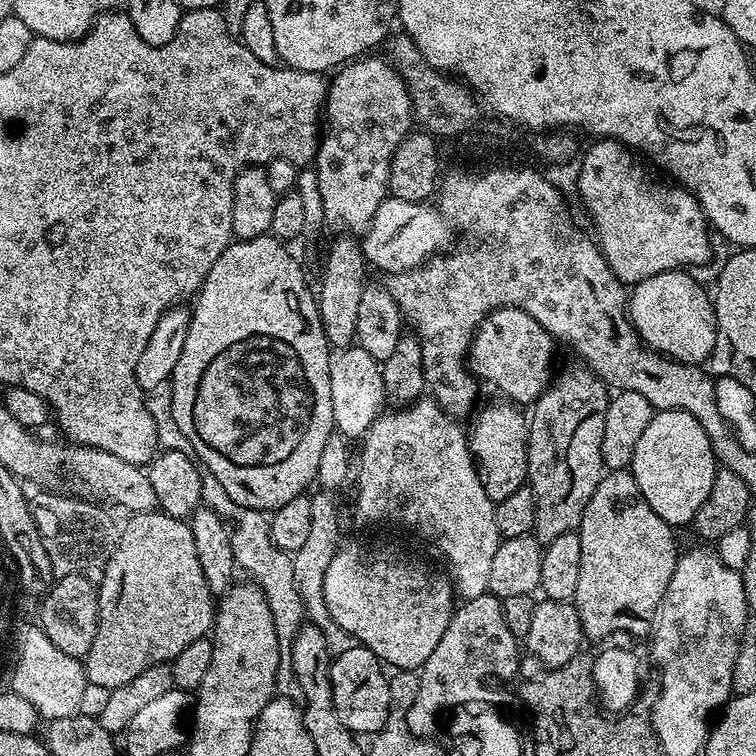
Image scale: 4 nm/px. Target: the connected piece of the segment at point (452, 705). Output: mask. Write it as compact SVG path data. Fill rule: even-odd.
M484 593L479 595L478 598L472 598L470 600L465 601L453 611L453 615L451 618L450 626L446 628L446 632L442 634L442 638L439 639L438 646L434 650L434 654L430 654L430 658L426 658L426 662L424 663L423 668L419 669L418 675L420 677L420 685L418 686L418 696L414 698L414 702L411 706L409 706L407 710L408 717L408 725L410 726L412 733L414 735L421 738L429 738L428 736L432 736L436 731L440 728L440 715L443 712L451 713L453 710L458 708L463 708L466 702L482 702L486 706L500 706L503 705L503 700L507 698L508 692L504 689L504 684L508 684L512 679L515 678L516 675L520 672L520 652L522 656L522 648L518 645L517 637L514 637L510 634L509 627L506 626L504 613L503 613L503 603L500 598L497 596L493 596L492 593Z

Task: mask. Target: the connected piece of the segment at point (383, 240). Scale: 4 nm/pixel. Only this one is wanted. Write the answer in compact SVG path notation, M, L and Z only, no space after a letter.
M391 195L381 202L362 240L367 263L392 264L397 260L400 263L397 265L404 268L418 268L441 250L447 249L450 225L444 215L430 205L428 202L406 202Z

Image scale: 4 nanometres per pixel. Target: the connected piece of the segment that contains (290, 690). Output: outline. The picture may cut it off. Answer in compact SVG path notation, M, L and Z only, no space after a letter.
M204 476L203 503L224 517L228 525L230 546L234 550L237 569L244 571L245 568L252 575L249 576L251 583L257 584L262 590L262 594L266 594L270 614L274 614L274 630L278 634L280 643L280 665L276 675L275 695L297 702L303 701L304 691L292 669L292 639L301 624L305 623L306 613L294 582L291 555L276 547L276 543L272 541L272 535L268 529L269 517L253 508L238 506L238 502L234 502L234 498L230 498L230 494L226 494L226 490L222 490L222 482L218 482L218 478Z

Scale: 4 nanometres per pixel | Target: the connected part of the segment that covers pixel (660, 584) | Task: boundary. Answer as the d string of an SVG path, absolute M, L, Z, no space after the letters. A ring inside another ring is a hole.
M608 470L601 476L598 486L582 514L582 522L578 531L582 542L582 566L578 570L578 590L574 597L574 603L578 610L578 618L582 622L583 635L587 639L589 636L592 640L600 640L603 636L612 636L615 632L629 632L632 636L647 637L654 627L654 621L660 611L660 604L664 601L666 590L670 586L670 578L674 578L678 551L676 552L676 540L672 537L673 525L668 524L662 518L658 518L658 514L654 514L650 502L646 502L642 490L638 490L638 482L631 470Z

